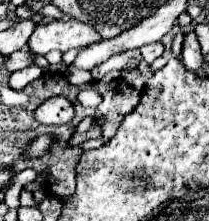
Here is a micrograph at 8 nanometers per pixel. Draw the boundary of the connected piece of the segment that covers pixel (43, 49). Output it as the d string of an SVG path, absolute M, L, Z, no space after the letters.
M64 19L38 25L28 43L34 53L46 55L52 49L66 53L68 49L88 47L98 41L102 41L102 37L96 29L92 29L92 25L80 23L76 19Z

